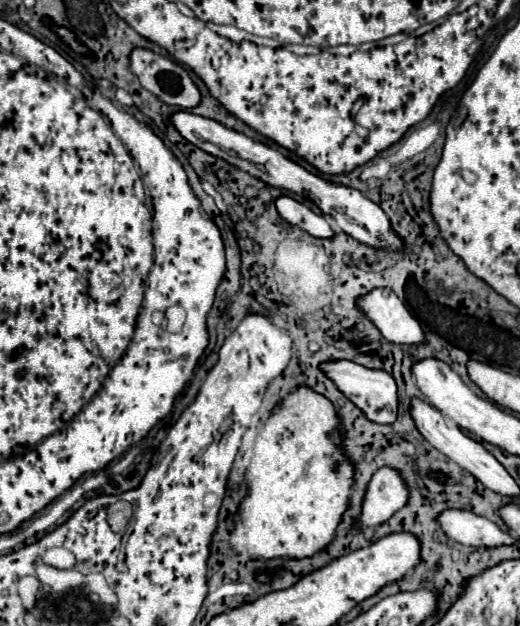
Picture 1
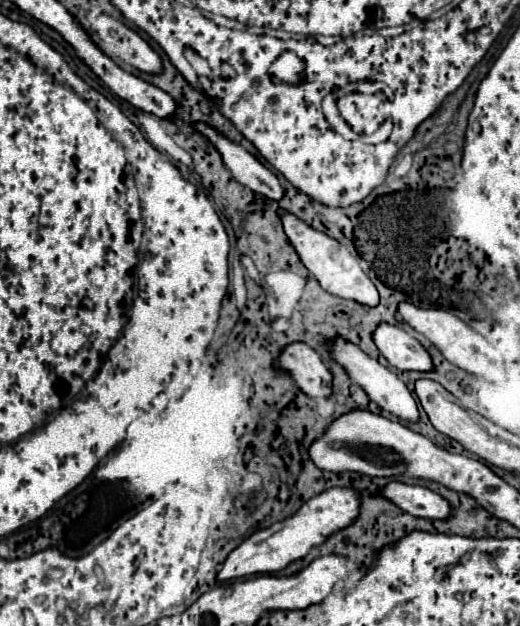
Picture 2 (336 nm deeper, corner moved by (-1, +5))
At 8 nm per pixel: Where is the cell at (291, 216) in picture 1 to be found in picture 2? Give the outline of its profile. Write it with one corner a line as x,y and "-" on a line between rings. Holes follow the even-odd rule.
201,122
195,126
195,130
205,134
215,144
215,148
223,156
227,170
233,174
233,178
237,182
241,182
243,186
251,188
253,192
257,192
269,200
281,200
285,196
285,190
283,190
279,178
269,168
265,168
255,156
251,156
245,148
227,140
225,136
217,134
211,126
205,126

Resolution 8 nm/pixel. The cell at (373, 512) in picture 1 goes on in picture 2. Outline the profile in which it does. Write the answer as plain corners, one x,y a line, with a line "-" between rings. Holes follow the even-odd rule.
329,488
319,496
307,500
299,512
291,518
275,522
273,526
251,534
239,548
235,548
225,564
221,566
217,580
233,580
251,574
273,574
287,568
291,562
301,560
309,554
311,548
323,544
335,532
351,526
359,518
361,510
361,492
355,488

